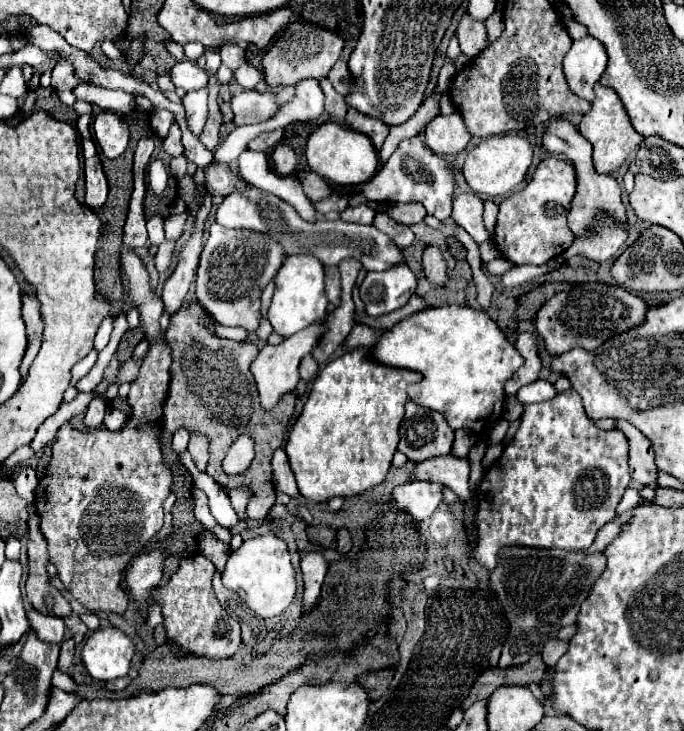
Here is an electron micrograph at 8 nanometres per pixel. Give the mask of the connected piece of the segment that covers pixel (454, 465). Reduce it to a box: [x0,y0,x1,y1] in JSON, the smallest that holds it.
[409,456,471,500]

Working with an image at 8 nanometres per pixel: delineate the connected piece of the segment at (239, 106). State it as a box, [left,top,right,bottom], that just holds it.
[231,90,283,124]

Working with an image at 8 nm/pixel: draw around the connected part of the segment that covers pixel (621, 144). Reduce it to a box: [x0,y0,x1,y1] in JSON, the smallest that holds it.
[579,82,643,174]

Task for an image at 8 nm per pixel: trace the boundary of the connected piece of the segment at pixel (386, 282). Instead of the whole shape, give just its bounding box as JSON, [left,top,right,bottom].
[359,264,417,316]

